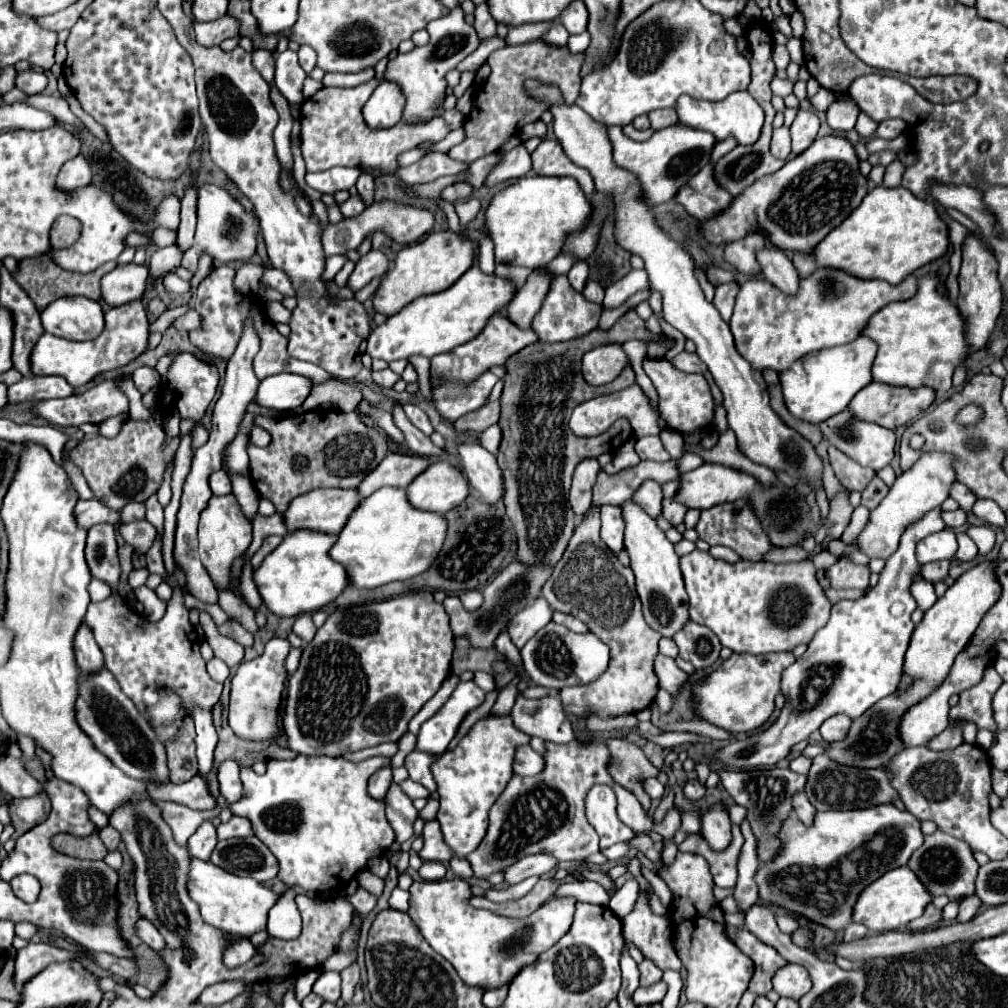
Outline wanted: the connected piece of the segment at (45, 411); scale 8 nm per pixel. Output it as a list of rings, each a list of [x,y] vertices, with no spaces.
[[[102,381],[96,387],[92,387],[90,391],[82,393],[82,395],[70,395],[66,399],[50,399],[50,401],[42,401],[36,407],[32,407],[32,411],[36,415],[40,415],[46,421],[52,421],[54,425],[60,427],[68,427],[68,425],[82,425],[82,423],[102,423],[110,417],[116,415],[128,415],[128,397],[124,393],[120,393],[116,389],[116,381]]]

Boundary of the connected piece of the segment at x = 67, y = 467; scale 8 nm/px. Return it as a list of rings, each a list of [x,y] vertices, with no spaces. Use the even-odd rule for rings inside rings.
[[[64,451],[64,455],[62,455],[62,467],[64,467],[64,471],[68,473],[68,477],[70,477],[70,481],[72,481],[74,489],[76,489],[78,497],[82,500],[92,499],[94,495],[92,495],[92,491],[90,491],[90,487],[88,487],[88,483],[86,483],[86,479],[84,479],[80,467],[68,457],[66,451]]]

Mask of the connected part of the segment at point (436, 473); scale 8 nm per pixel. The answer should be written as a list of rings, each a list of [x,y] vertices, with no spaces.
[[[438,459],[418,475],[406,491],[414,507],[448,513],[470,495],[470,485],[458,467],[446,459]]]

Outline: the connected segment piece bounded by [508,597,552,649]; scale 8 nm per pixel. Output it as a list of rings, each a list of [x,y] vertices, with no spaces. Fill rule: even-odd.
[[[538,597],[530,607],[526,607],[526,611],[520,611],[518,615],[514,615],[508,627],[508,635],[512,643],[518,649],[522,649],[536,631],[540,631],[546,623],[550,623],[550,619],[552,619],[550,605],[546,603],[544,597]]]

